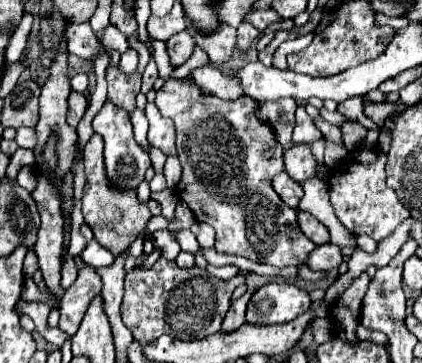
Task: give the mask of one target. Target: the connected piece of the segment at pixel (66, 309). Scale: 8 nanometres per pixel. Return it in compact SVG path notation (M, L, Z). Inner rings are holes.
M86 266L78 272L78 278L76 282L64 292L62 296L62 302L60 302L60 328L66 332L66 334L76 334L82 318L84 318L84 312L90 304L90 300L102 290L102 280L100 276L96 274L94 268Z

